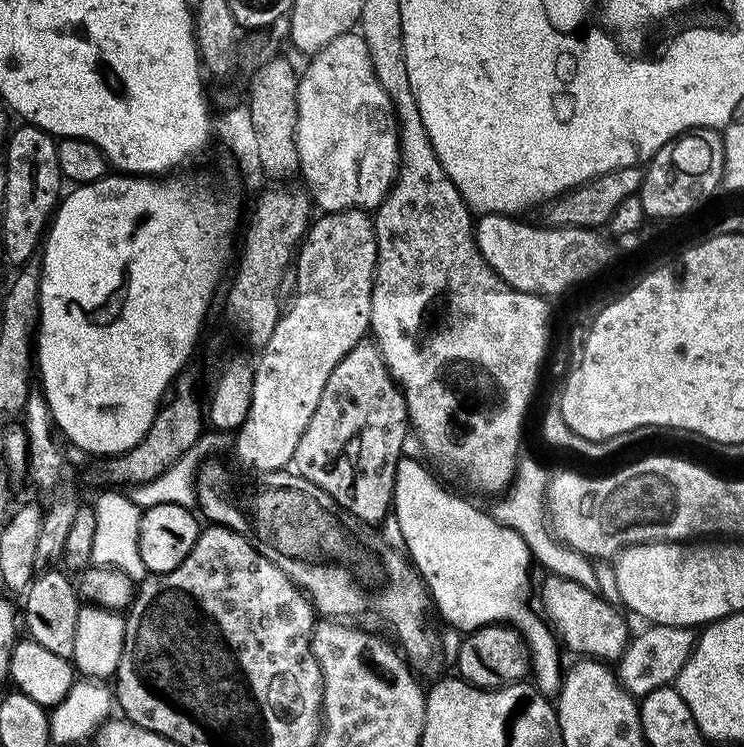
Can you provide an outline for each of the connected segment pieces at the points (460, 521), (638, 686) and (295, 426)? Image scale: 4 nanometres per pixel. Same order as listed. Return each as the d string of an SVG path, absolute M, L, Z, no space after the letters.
M401 455L396 464L390 508L398 520L399 529L402 530L407 555L420 573L420 579L424 581L435 611L436 608L440 611L440 616L446 623L453 624L456 628L464 628L463 630L485 628L488 624L511 626L523 637L530 661L530 676L536 687L545 694L559 693L562 683L561 645L553 629L539 615L536 617L531 606L524 601L528 596L528 567L533 567L534 564L526 542L514 529L500 524L492 514L487 511L484 513L470 501L447 492L432 477L431 470L422 461L408 455Z
M653 624L631 637L624 655L618 661L618 675L621 684L633 697L643 698L655 688L671 685L676 675L686 666L696 646L697 633L691 628Z
M347 208L341 212L326 212L317 215L313 219L307 236L304 237L299 249L298 255L294 261L294 276L296 272L296 289L292 292L292 301L287 301L286 307L281 311L278 322L274 326L274 334L270 334L270 338L264 343L263 348L259 349L257 360L254 360L252 370L252 397L250 398L250 406L246 418L237 429L236 442L234 444L234 456L237 456L239 462L247 471L261 472L277 472L283 471L291 465L295 459L297 444L302 434L305 433L306 426L309 425L310 419L314 416L314 410L318 410L318 402L322 398L322 390L326 390L326 382L330 379L330 374L334 374L334 366L338 366L338 362L342 362L342 358L346 358L346 354L350 354L350 350L354 350L356 344L361 343L369 335L372 323L370 322L370 314L372 313L372 281L376 279L376 255L378 254L378 246L376 245L376 226L373 217L362 208Z

